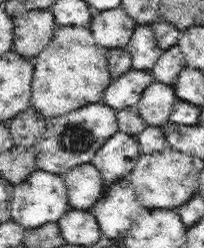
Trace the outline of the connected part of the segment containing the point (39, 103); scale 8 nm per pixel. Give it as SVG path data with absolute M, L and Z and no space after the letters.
M59 26L54 41L34 59L34 78L31 84L31 106L47 121L76 111L102 99L106 87L111 83L108 62L109 51L96 44L91 28Z

